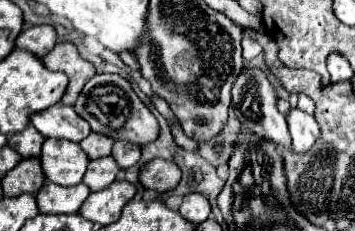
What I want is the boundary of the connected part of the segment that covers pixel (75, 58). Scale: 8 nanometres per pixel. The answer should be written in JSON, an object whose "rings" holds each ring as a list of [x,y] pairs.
{"rings":[[[59,43],[49,55],[45,55],[43,63],[49,71],[61,71],[69,77],[67,91],[61,99],[63,105],[75,105],[83,85],[95,75],[95,67],[89,61],[81,59],[73,43]]]}

